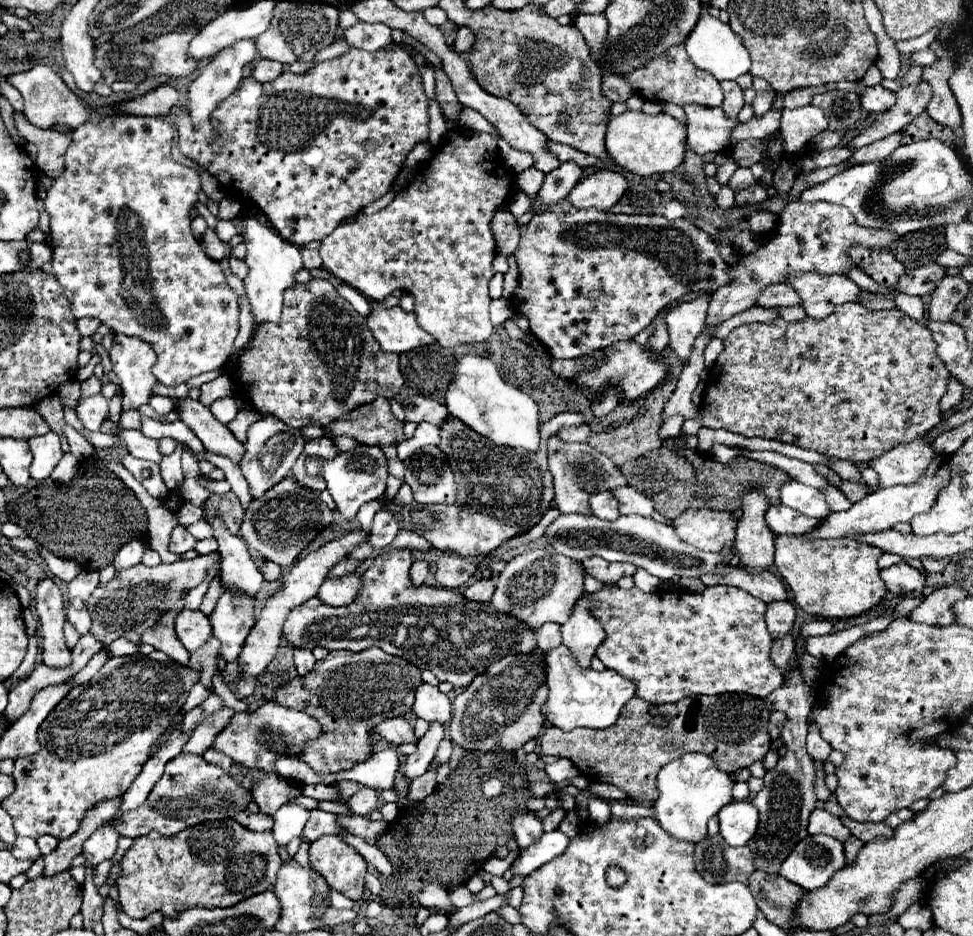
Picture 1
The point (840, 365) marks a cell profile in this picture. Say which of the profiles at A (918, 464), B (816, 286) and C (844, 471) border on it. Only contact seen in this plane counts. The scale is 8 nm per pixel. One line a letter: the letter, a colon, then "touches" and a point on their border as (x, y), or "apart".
A: touches (895, 446)
B: touches (833, 310)
C: touches (840, 458)

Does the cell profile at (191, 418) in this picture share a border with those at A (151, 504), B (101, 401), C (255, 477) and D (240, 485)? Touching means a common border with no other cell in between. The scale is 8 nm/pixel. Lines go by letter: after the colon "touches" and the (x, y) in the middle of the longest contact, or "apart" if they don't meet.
A: apart
B: apart
C: touches (243, 454)
D: touches (223, 455)

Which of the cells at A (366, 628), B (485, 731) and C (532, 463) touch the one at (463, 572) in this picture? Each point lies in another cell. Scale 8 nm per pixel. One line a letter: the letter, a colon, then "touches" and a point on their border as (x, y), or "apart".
A: touches (444, 587)
B: apart
C: touches (458, 554)

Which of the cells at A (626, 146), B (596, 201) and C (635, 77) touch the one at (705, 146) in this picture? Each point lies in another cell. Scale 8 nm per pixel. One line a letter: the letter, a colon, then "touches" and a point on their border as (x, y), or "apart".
A: touches (686, 134)
B: apart
C: touches (702, 105)

